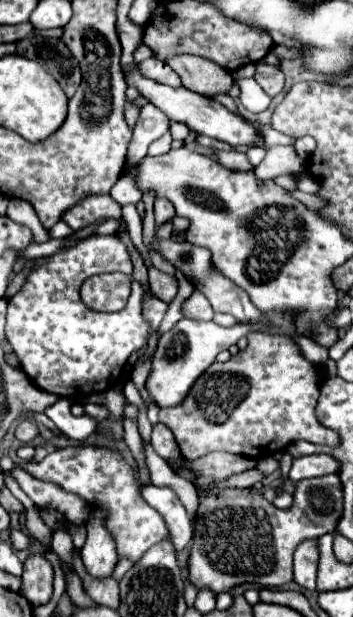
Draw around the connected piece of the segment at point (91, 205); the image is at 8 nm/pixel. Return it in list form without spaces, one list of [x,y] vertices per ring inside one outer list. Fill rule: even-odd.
[[[92,196],[74,206],[64,214],[64,220],[74,228],[82,230],[90,224],[106,222],[106,220],[120,220],[122,208],[118,202],[114,202],[110,196]]]

